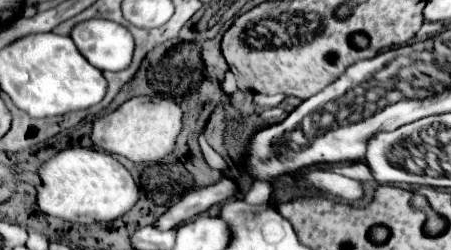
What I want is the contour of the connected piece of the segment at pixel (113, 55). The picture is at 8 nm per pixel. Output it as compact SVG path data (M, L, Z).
M87 19L73 27L69 35L77 49L101 71L121 71L127 69L133 57L133 37L131 33L107 19Z

